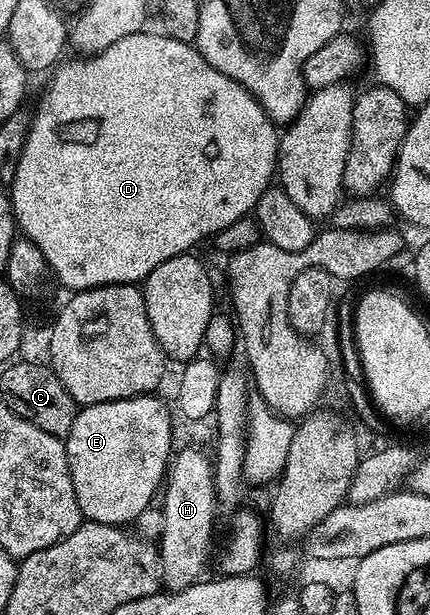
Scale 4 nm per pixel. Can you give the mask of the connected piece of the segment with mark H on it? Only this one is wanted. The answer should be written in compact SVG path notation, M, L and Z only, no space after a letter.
M183 450L174 455L169 463L169 471L165 476L165 489L161 494L161 502L163 498L163 535L157 538L157 549L159 551L159 563L161 564L161 570L163 572L163 586L168 591L174 592L176 590L184 590L194 584L194 582L200 581L204 577L203 569L207 566L207 552L211 546L211 532L215 528L215 510L217 511L217 499L215 496L215 468L212 459L203 450Z

